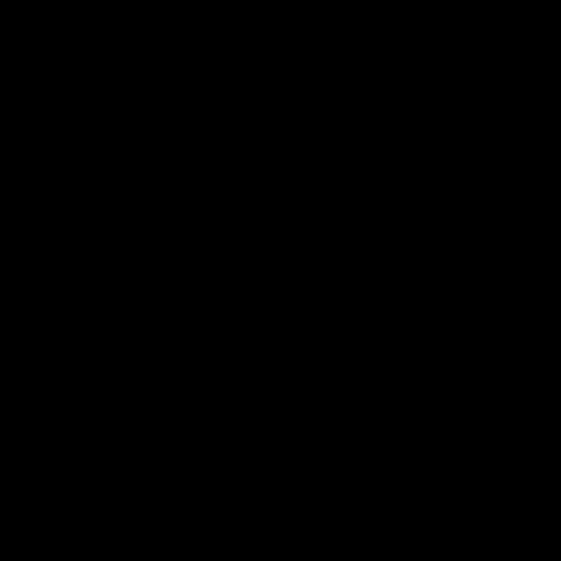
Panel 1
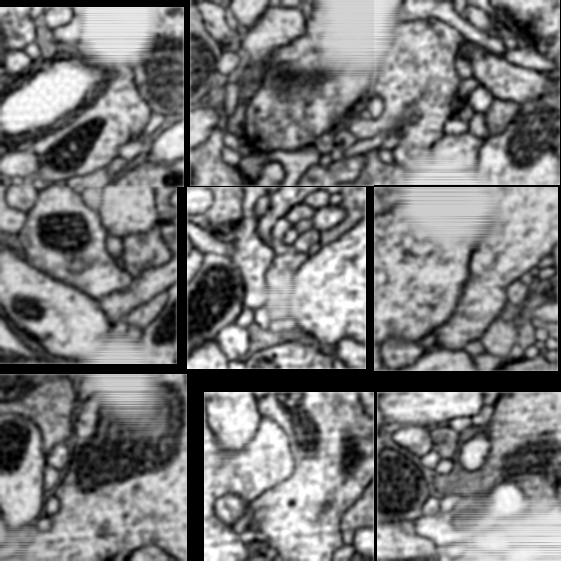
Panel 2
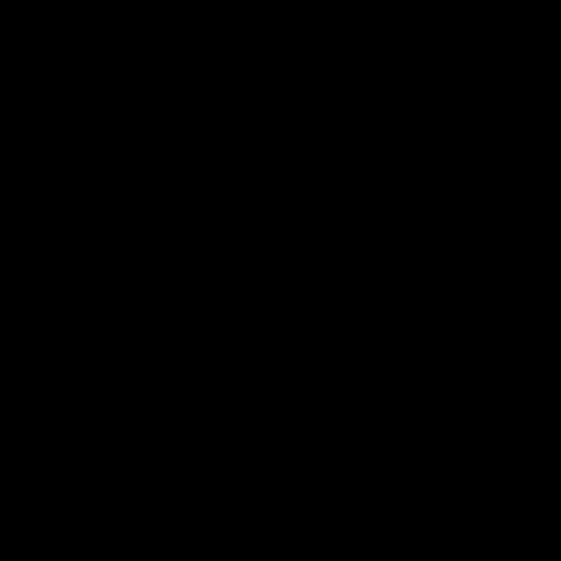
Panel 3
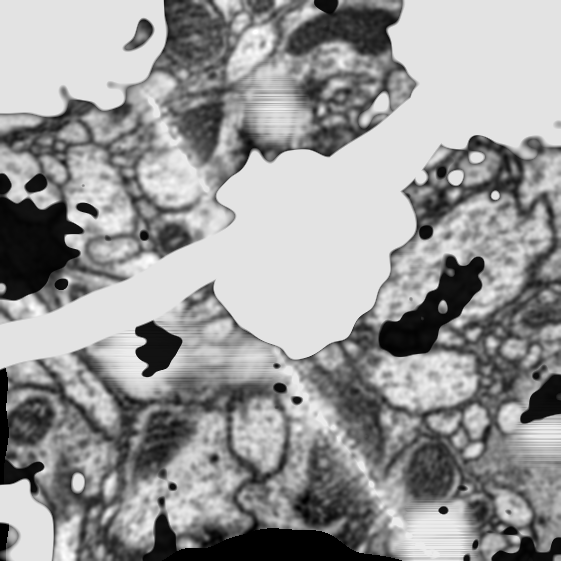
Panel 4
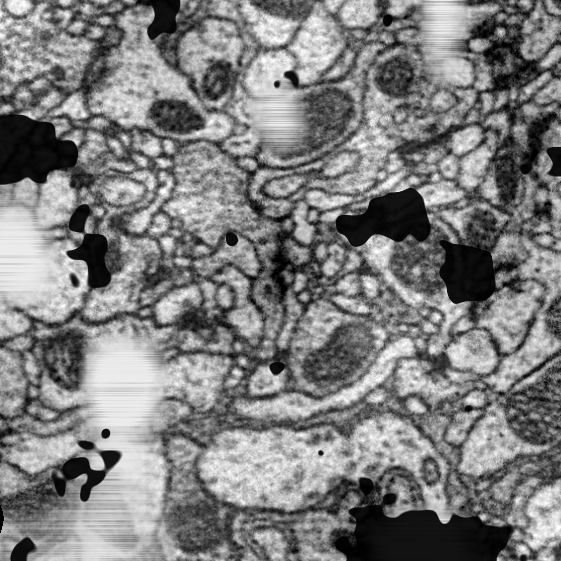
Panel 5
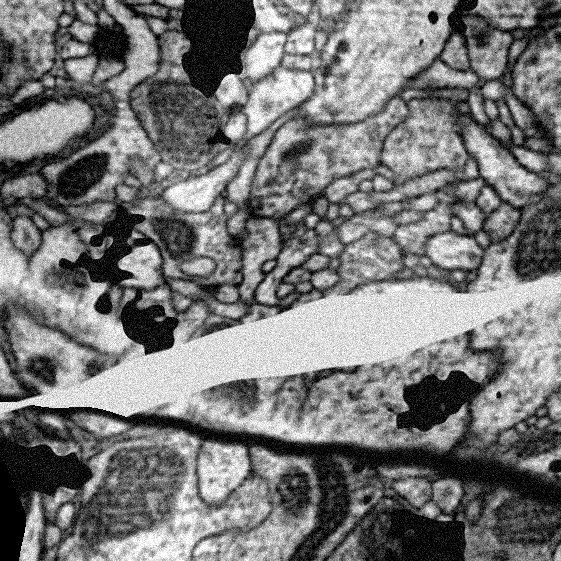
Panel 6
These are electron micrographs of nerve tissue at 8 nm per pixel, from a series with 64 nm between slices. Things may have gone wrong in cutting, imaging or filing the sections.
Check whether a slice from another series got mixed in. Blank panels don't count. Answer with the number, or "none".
5

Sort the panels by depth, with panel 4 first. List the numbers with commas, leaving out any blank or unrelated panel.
4, 6, 2

